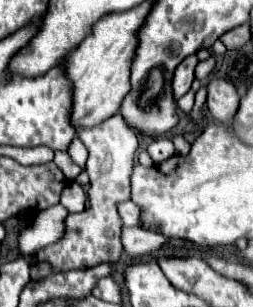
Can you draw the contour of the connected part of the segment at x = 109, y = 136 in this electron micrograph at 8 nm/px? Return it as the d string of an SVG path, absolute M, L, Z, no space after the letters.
M120 113L112 115L110 119L90 129L80 127L76 137L86 145L90 153L86 161L86 173L90 175L90 189L88 189L90 209L68 215L64 239L36 253L40 261L48 261L56 271L86 269L86 267L112 263L120 259L122 219L118 215L118 203L130 199L130 175L134 167L134 153L138 147L136 133L132 131L132 127L124 121Z

